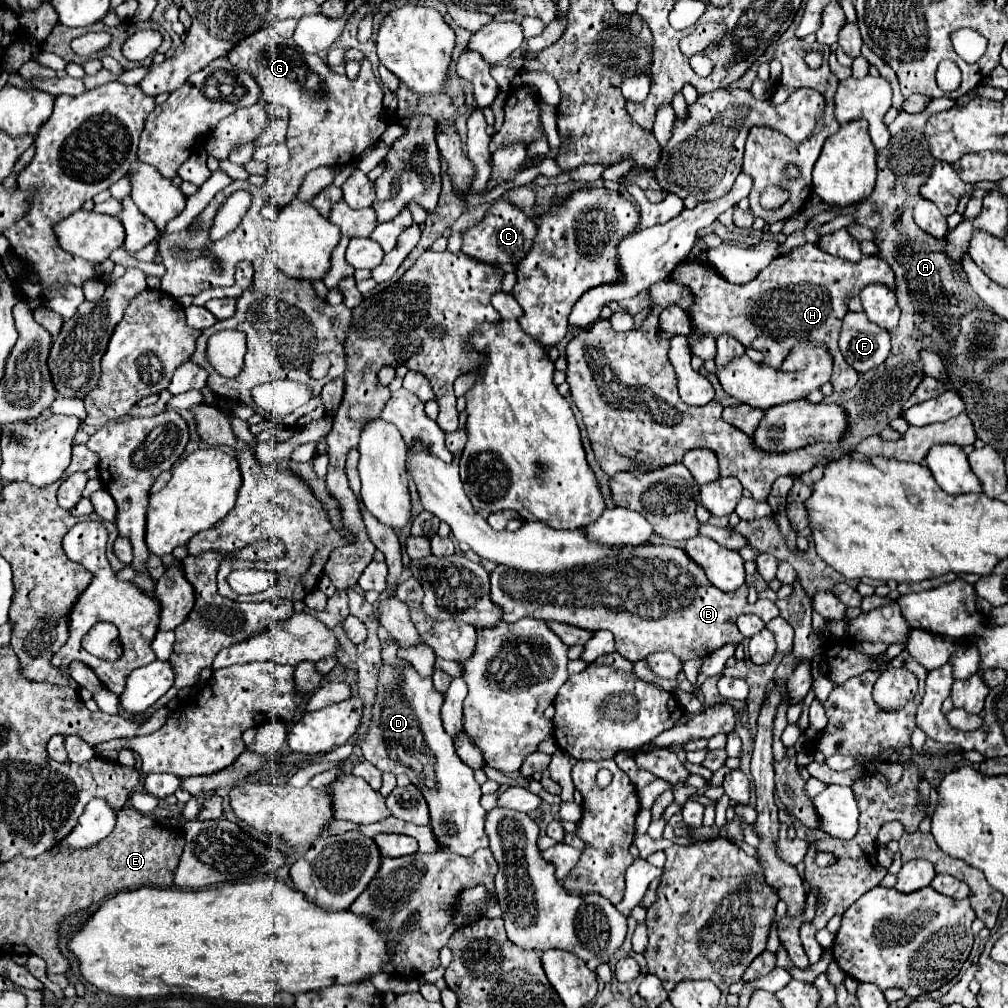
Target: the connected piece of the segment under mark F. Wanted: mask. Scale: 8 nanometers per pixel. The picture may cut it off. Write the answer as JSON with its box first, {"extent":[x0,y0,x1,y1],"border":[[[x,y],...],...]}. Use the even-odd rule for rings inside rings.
{"extent":[839,311,891,371],"border":[[[849,311],[843,319],[839,349],[855,371],[869,371],[887,359],[891,351],[889,333],[881,327],[875,327],[865,313]]]}

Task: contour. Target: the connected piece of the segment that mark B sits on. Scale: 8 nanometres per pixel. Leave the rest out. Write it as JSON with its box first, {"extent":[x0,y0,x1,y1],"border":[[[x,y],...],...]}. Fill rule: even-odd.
{"extent":[491,545,779,663],"border":[[[637,545],[623,549],[615,559],[607,563],[597,563],[591,567],[579,567],[575,571],[557,571],[555,575],[539,575],[539,573],[523,573],[511,567],[497,565],[491,571],[491,599],[499,607],[503,607],[503,621],[515,623],[521,617],[533,617],[543,621],[561,621],[587,631],[607,629],[615,635],[615,649],[629,661],[641,661],[649,653],[669,651],[681,663],[691,659],[705,659],[713,651],[721,649],[727,643],[741,643],[743,635],[739,633],[735,621],[743,614],[755,614],[764,623],[779,615],[779,609],[769,599],[759,599],[755,605],[747,601],[747,587],[743,585],[739,591],[723,593],[703,573],[693,559],[681,547],[667,545]]]}

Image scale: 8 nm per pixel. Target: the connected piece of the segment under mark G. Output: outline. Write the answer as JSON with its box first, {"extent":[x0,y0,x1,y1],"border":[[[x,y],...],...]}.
{"extent":[229,27,387,205],"border":[[[265,27],[243,39],[243,43],[231,51],[229,61],[257,81],[263,103],[283,105],[291,113],[287,135],[291,161],[283,167],[267,169],[265,173],[263,191],[269,205],[287,205],[301,189],[309,171],[351,163],[371,147],[387,127],[387,115],[381,103],[383,91],[375,81],[369,59],[365,57],[361,61],[359,75],[349,79],[347,75],[331,71],[319,55],[303,51],[293,39],[285,39]]]}

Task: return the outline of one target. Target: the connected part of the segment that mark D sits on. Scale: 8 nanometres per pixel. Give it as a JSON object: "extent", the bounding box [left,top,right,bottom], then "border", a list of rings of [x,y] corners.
{"extent":[361,665,489,857],"border":[[[383,665],[371,727],[361,743],[361,751],[381,771],[405,773],[425,795],[431,807],[431,827],[439,843],[443,843],[443,849],[467,857],[475,853],[475,847],[489,847],[483,829],[485,809],[479,803],[481,789],[473,769],[457,755],[453,739],[441,725],[441,705],[443,695],[435,691],[431,677],[419,677],[413,667],[393,669]]]}

